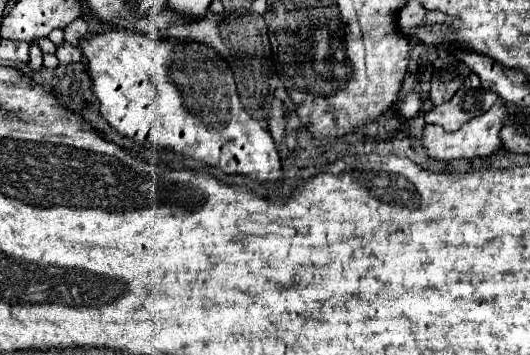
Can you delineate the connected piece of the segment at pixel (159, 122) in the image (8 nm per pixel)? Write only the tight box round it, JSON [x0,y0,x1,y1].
[80,29,282,181]

